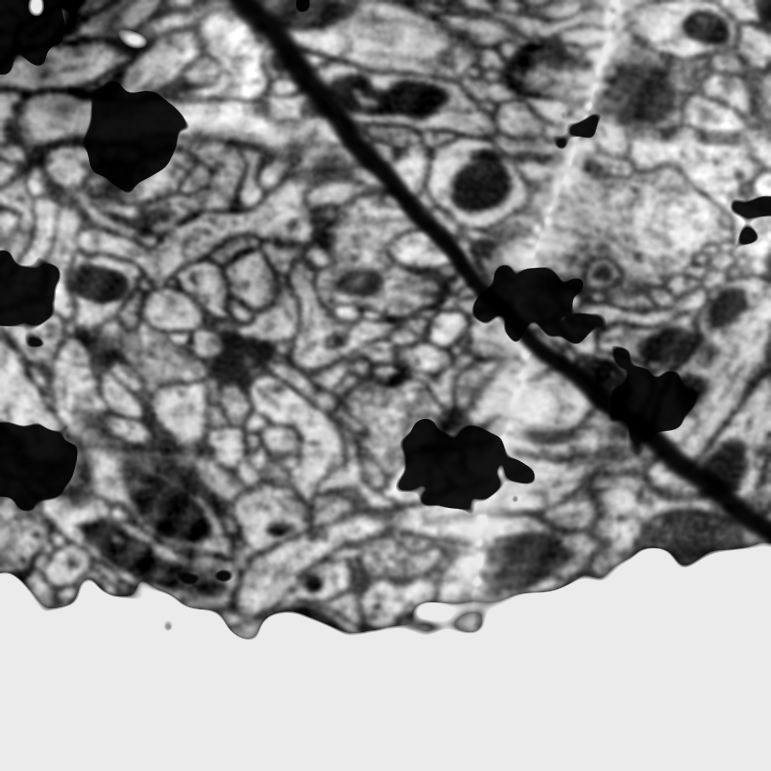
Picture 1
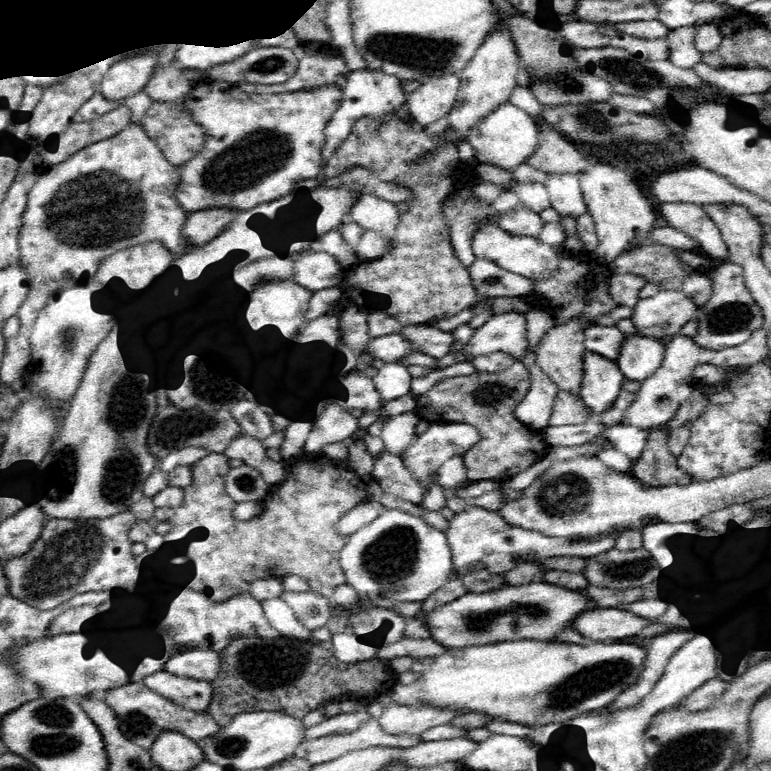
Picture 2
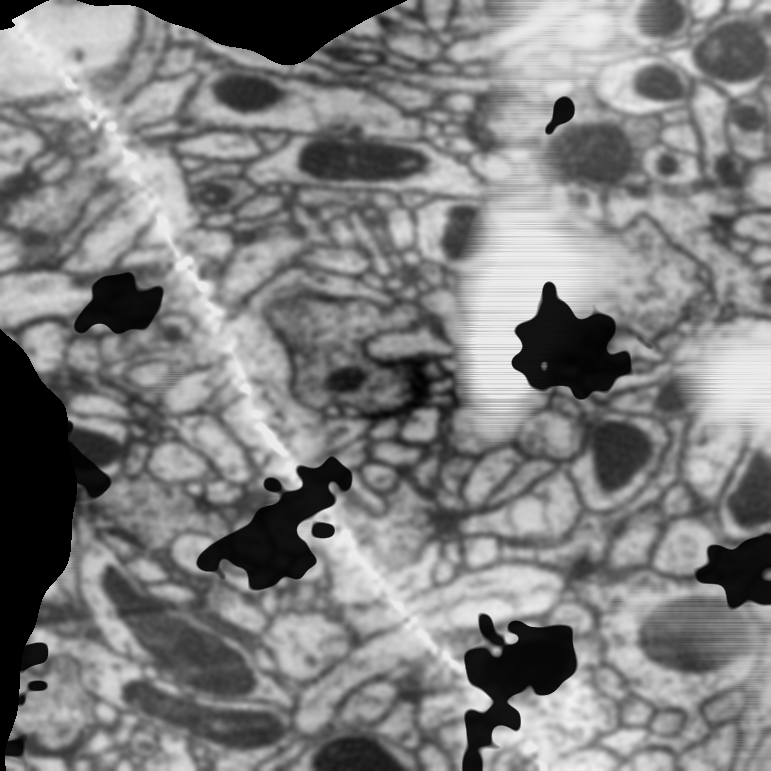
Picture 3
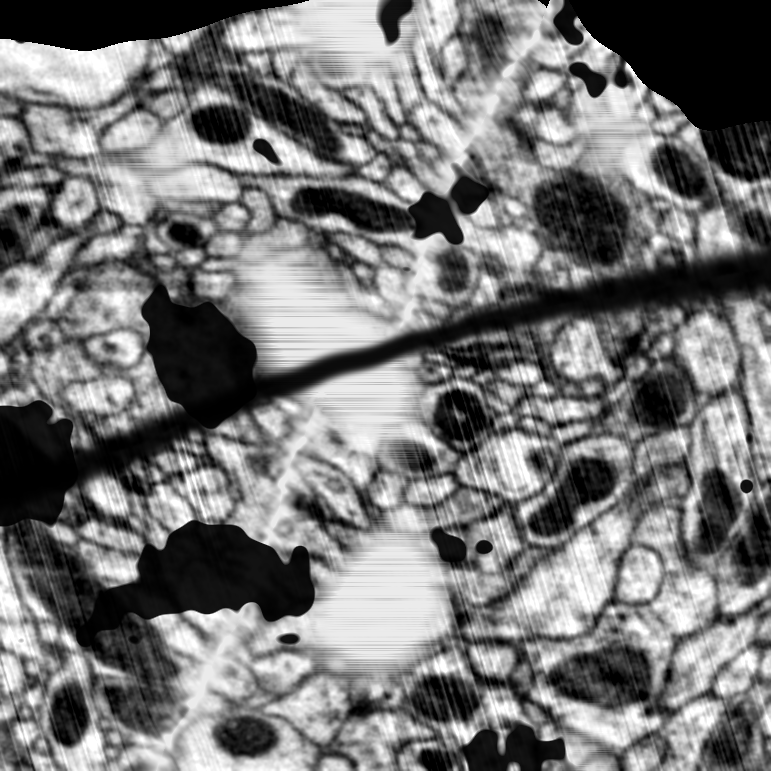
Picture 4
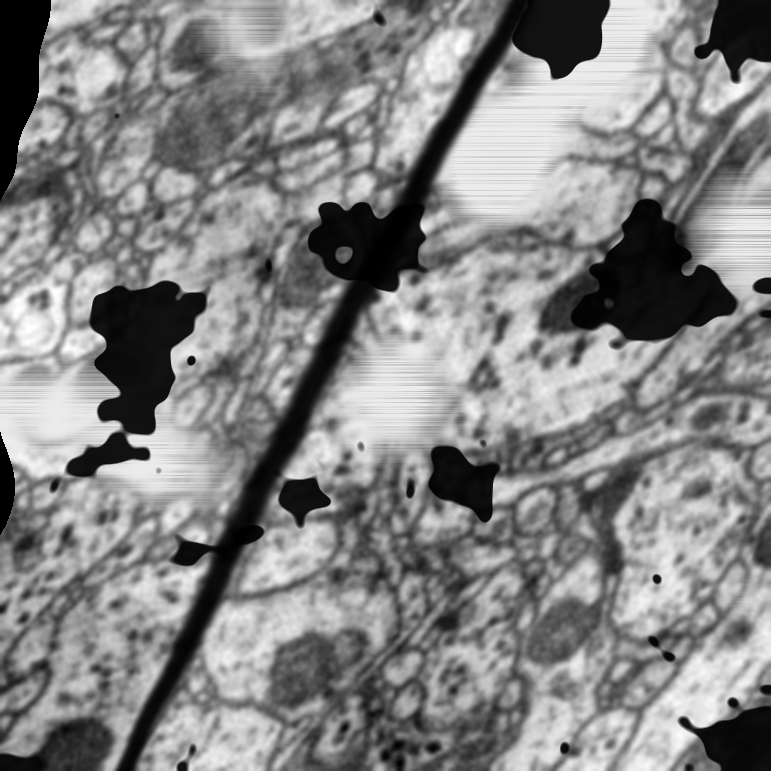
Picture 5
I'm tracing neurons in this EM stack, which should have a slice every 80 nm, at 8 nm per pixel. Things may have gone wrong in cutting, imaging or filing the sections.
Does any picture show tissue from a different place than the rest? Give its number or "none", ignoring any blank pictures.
5

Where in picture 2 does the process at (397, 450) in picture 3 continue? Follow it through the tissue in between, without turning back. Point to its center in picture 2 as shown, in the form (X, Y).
(390, 348)

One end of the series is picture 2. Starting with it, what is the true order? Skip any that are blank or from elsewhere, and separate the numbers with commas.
2, 1, 3, 4

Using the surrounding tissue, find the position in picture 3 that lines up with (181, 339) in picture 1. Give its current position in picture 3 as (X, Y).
(189, 493)

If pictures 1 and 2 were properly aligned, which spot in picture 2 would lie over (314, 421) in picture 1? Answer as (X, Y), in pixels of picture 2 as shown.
(492, 255)

